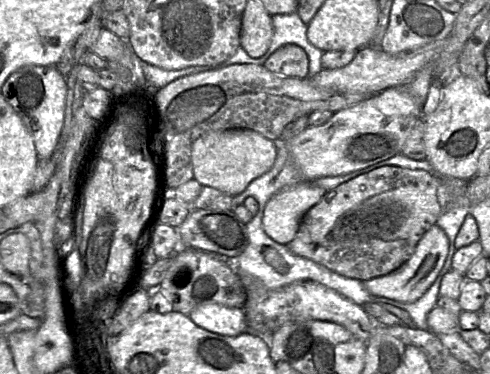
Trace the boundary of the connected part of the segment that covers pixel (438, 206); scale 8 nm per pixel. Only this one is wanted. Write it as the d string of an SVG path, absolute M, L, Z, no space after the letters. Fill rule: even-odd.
M395 165L374 168L341 183L312 206L302 217L295 237L286 246L297 256L362 282L397 270L414 253L417 243L446 209L453 206L453 187L425 170Z

